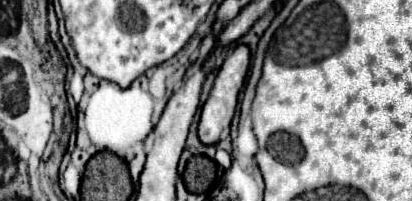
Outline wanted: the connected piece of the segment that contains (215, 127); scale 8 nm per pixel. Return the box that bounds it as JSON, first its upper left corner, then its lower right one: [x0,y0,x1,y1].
[197,45,249,145]

